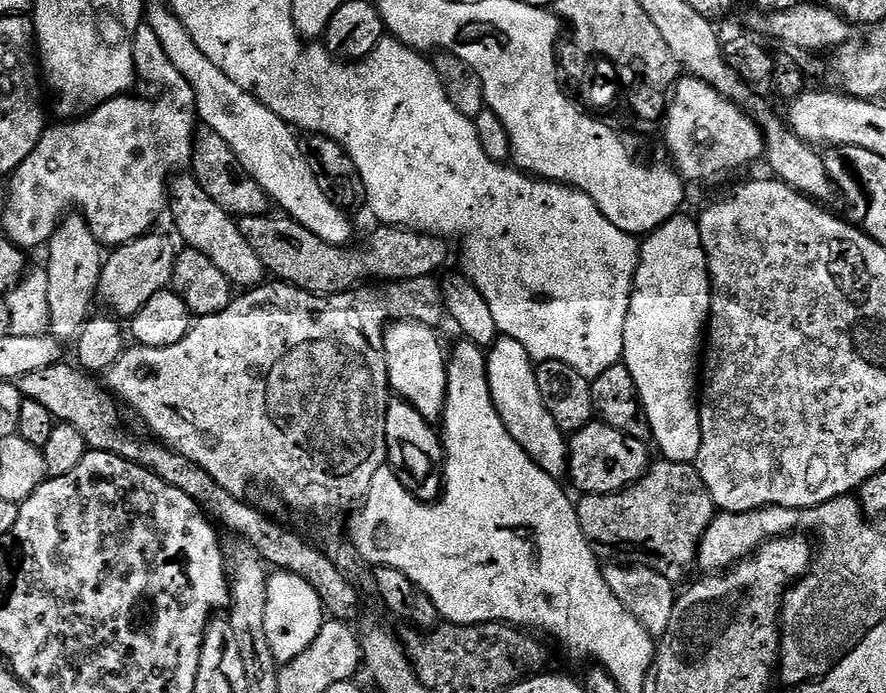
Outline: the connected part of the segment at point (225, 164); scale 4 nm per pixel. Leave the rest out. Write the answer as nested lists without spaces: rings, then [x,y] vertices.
[[[201,127],[197,131],[192,141],[190,172],[196,177],[198,186],[202,186],[202,190],[206,190],[206,194],[210,194],[210,198],[214,198],[214,202],[218,202],[218,206],[222,206],[222,210],[226,210],[233,218],[269,215],[270,201],[262,190],[262,186],[258,186],[258,182],[254,182],[254,178],[250,178],[250,174],[246,174],[246,170],[242,170],[240,160],[234,154],[234,150],[230,150],[230,146],[226,146],[225,140],[220,135],[214,134],[214,130]]]

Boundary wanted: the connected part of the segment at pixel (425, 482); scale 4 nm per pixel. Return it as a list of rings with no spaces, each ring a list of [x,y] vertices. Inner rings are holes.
[[[393,399],[386,414],[386,446],[388,447],[387,467],[420,500],[435,502],[442,491],[442,465],[446,457],[441,437],[433,425],[418,410],[414,410],[404,400]]]

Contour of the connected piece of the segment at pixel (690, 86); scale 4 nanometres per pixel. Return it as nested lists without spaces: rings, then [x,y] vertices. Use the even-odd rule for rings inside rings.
[[[685,75],[674,85],[676,97],[666,108],[663,121],[664,144],[681,180],[692,184],[712,184],[739,168],[748,168],[765,155],[760,127],[739,103],[727,100],[714,86],[696,76]],[[692,183],[692,184],[691,184]]]

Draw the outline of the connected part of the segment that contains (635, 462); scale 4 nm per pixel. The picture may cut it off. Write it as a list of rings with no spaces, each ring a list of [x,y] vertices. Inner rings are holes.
[[[593,422],[587,424],[585,428],[579,428],[571,433],[568,440],[568,476],[581,489],[584,494],[610,494],[611,492],[621,492],[623,488],[629,488],[635,480],[643,478],[650,463],[648,457],[649,445],[643,440],[630,440],[622,435],[618,430],[614,430],[609,424]]]

